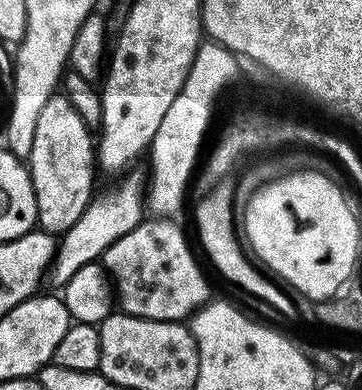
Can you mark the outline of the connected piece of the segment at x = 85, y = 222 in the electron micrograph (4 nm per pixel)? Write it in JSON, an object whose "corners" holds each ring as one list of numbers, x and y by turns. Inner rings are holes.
{"corners":[[130,171,130,176,122,175,114,188,109,188,105,193,94,195,93,199,85,207,85,213,60,237,56,256,51,265,51,280,57,286,63,286,79,270,79,266,87,266,101,258,109,246,117,239,123,238,131,230,135,230,143,219,143,213,147,208,147,180,139,173]]}

